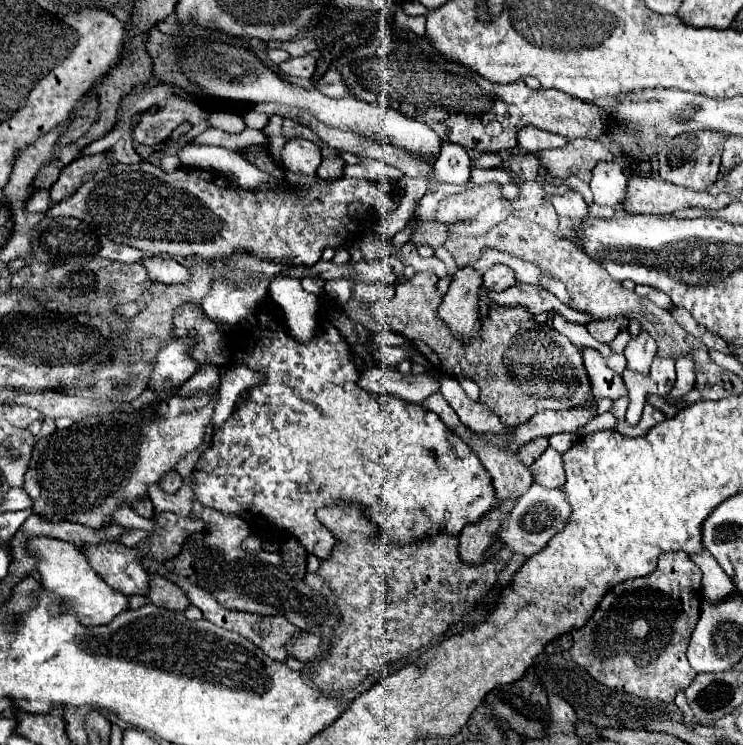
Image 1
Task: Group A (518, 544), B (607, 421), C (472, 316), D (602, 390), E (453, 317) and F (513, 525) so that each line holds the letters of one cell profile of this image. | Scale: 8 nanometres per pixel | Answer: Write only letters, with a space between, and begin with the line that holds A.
A F
B
C E
D

